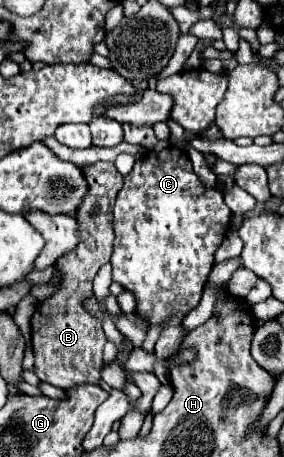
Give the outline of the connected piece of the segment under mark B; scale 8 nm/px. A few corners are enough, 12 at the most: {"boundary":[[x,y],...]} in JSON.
{"boundary":[[113,163],[81,167],[81,241],[31,319],[33,373],[99,383],[105,333],[85,309],[113,251]]}

